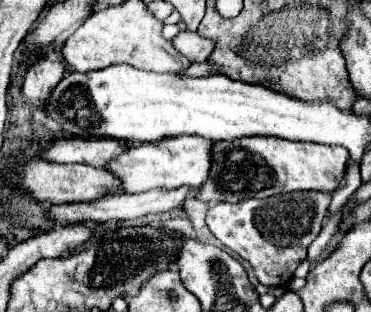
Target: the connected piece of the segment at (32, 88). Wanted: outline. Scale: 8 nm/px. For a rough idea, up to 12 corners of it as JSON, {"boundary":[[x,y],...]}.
{"boundary":[[47,55],[25,71],[23,93],[41,109],[67,65]]}

